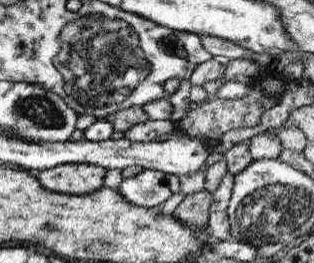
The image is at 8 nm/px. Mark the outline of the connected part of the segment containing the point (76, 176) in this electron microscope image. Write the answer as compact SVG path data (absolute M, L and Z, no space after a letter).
M66 163L39 171L36 179L44 189L83 196L103 186L104 172L99 165Z

